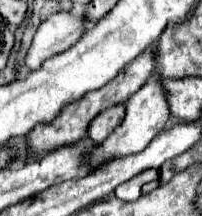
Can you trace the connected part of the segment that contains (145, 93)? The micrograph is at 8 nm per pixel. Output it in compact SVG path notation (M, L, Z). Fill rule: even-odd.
M153 72L153 76L125 102L125 108L127 108L127 116L125 120L121 122L121 126L115 128L115 132L93 152L91 156L91 164L97 164L97 162L103 162L103 160L113 160L113 158L119 158L119 156L127 156L127 154L135 154L135 152L141 152L163 128L165 128L165 122L169 120L171 112L169 112L169 106L167 106L167 100L165 100L165 88L161 84L161 74L159 72Z

